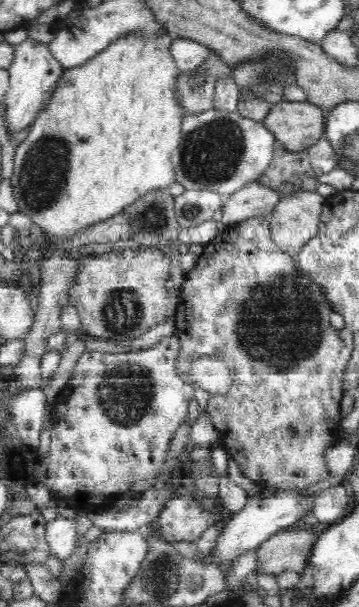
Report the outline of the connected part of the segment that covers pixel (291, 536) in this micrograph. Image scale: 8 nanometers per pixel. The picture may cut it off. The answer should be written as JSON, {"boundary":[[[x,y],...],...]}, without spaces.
{"boundary":[[[311,529],[280,530],[256,549],[256,573],[278,574],[288,570],[302,573],[311,559],[312,547],[319,535]]]}

